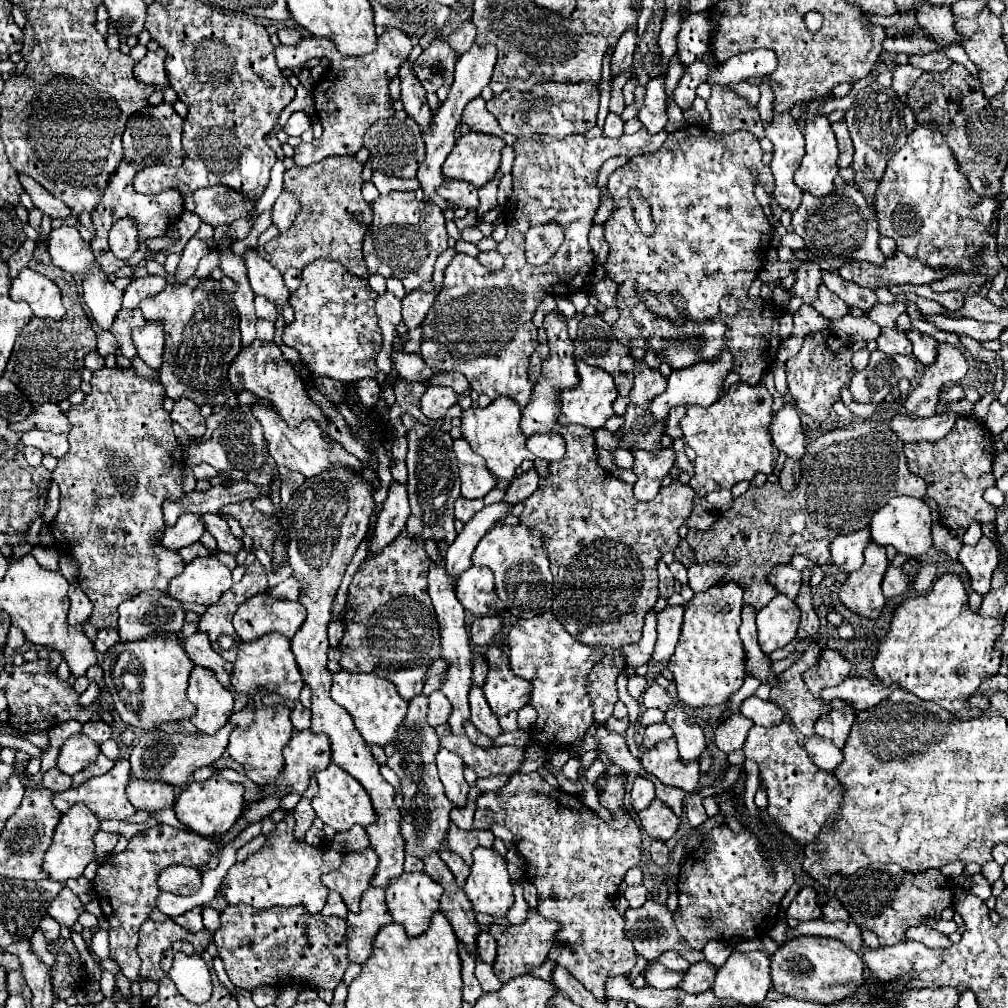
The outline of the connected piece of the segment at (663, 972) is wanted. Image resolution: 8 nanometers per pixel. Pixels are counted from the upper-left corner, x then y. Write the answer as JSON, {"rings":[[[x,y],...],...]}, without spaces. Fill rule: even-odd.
{"rings":[[[654,962],[652,966],[646,966],[642,970],[646,984],[678,984],[684,978],[684,972],[672,972],[660,962]]]}

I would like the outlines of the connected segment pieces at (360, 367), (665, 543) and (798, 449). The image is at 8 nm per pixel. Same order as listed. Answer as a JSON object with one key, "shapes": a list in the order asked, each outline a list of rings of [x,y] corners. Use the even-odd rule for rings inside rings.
{"shapes":[[[[316,260],[302,270],[302,282],[290,296],[294,308],[294,322],[286,326],[282,342],[294,348],[312,374],[330,376],[342,384],[352,384],[362,378],[374,378],[376,348],[368,340],[382,342],[378,316],[374,312],[378,294],[370,290],[366,278],[352,276],[340,262]]],[[[556,424],[554,430],[560,432],[560,436],[566,440],[566,458],[562,458],[562,462],[548,464],[548,474],[540,478],[538,490],[524,500],[524,512],[520,514],[520,522],[528,528],[538,528],[544,534],[550,570],[554,574],[554,616],[576,640],[592,646],[604,646],[606,650],[606,656],[588,674],[586,686],[594,708],[594,722],[606,724],[606,720],[612,716],[614,704],[618,702],[616,678],[626,668],[626,656],[622,652],[622,646],[640,640],[644,616],[658,600],[656,564],[664,552],[676,550],[680,542],[678,530],[692,512],[696,492],[692,492],[688,484],[680,484],[674,480],[670,486],[660,488],[654,500],[638,502],[632,496],[630,484],[610,476],[604,468],[600,468],[592,430],[576,424]]],[[[784,404],[782,410],[776,412],[772,424],[770,424],[770,434],[774,440],[774,446],[784,452],[792,460],[802,460],[804,456],[804,432],[800,418],[796,414],[796,408],[792,404]]]]}

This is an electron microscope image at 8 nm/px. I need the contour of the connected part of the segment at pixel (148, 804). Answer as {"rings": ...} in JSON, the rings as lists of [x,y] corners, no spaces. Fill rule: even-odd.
{"rings":[[[132,778],[128,780],[128,800],[138,808],[138,810],[148,810],[156,812],[166,806],[174,806],[174,790],[170,784],[160,782],[160,780],[138,780]]]}

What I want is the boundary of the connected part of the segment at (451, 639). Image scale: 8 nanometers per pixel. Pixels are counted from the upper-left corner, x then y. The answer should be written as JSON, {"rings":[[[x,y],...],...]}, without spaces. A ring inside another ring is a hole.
{"rings":[[[444,562],[440,566],[430,566],[428,574],[428,594],[432,598],[436,616],[438,616],[438,626],[440,626],[440,658],[448,664],[446,676],[442,680],[440,692],[452,702],[452,716],[448,720],[452,734],[464,734],[464,720],[470,718],[470,708],[468,708],[468,692],[472,688],[472,652],[470,652],[470,640],[468,632],[464,626],[464,606],[458,602],[454,594],[454,584],[452,578],[444,572]]]}

